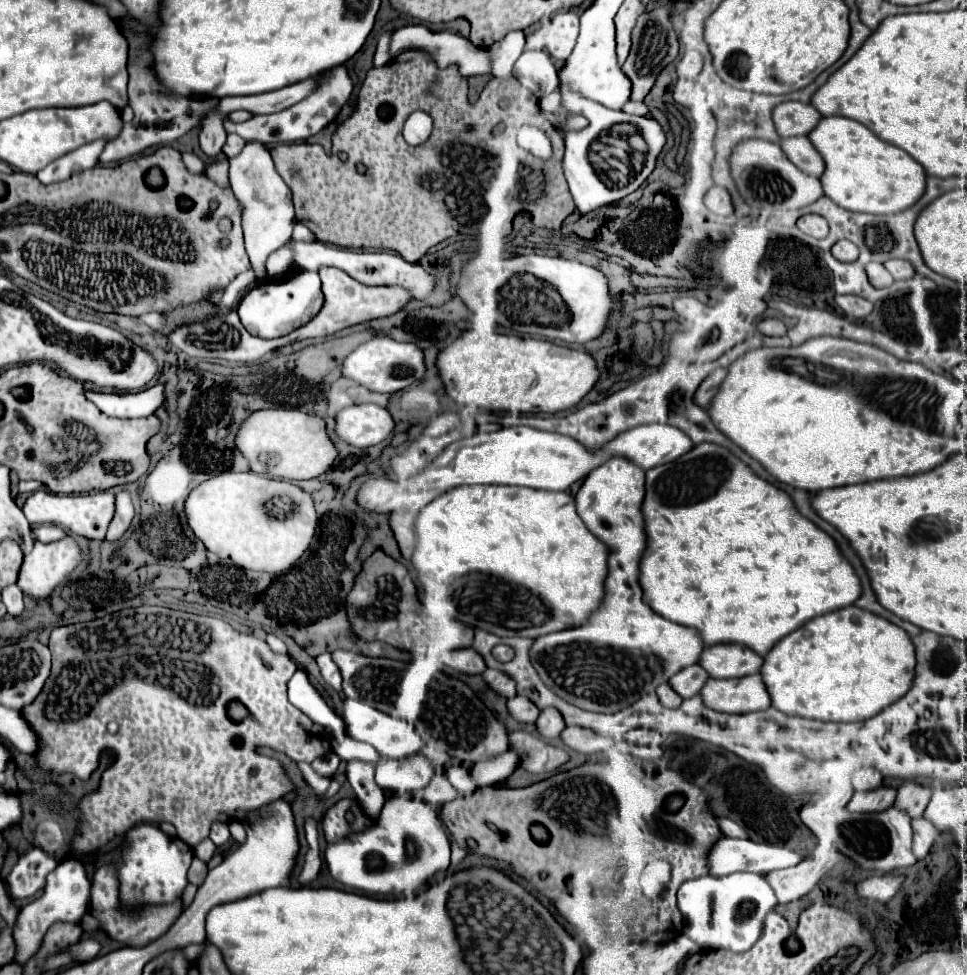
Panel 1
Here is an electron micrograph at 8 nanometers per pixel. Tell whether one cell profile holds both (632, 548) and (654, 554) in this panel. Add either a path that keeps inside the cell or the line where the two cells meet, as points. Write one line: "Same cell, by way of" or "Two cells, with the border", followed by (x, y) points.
Two cells, with the border (645, 495), (641, 505), (641, 513), (644, 517), (646, 543), (645, 550), (643, 551), (639, 565), (639, 585), (643, 592), (643, 601), (652, 609)

